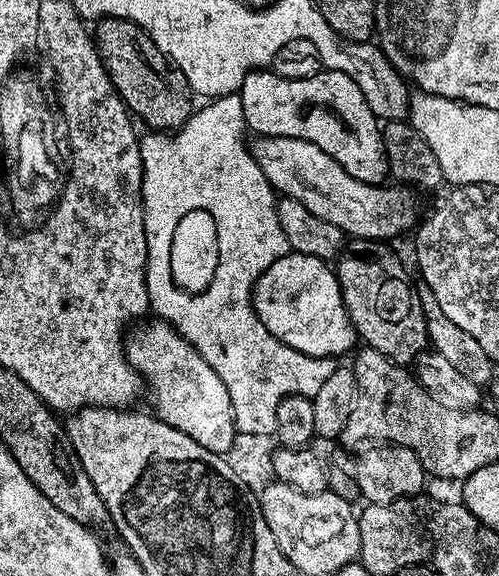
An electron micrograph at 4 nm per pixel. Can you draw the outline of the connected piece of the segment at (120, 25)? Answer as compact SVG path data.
M104 18L95 26L98 27L93 27L92 37L98 55L127 111L154 132L182 129L192 113L192 91L184 72L162 55L160 48L156 48L153 40L136 23L126 18Z

